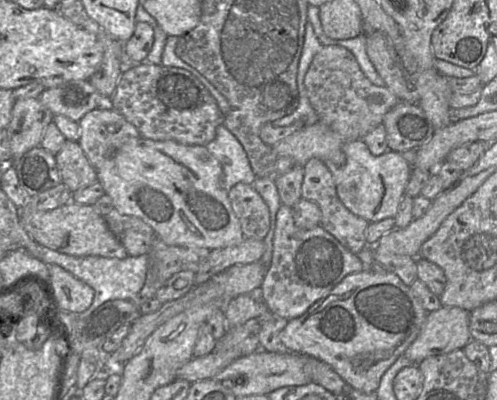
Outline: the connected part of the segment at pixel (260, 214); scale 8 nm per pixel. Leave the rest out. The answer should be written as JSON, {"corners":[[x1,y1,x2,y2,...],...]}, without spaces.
{"corners":[[237,183,228,191,228,198,244,238,264,240,270,230,270,212,258,192,251,185]]}

